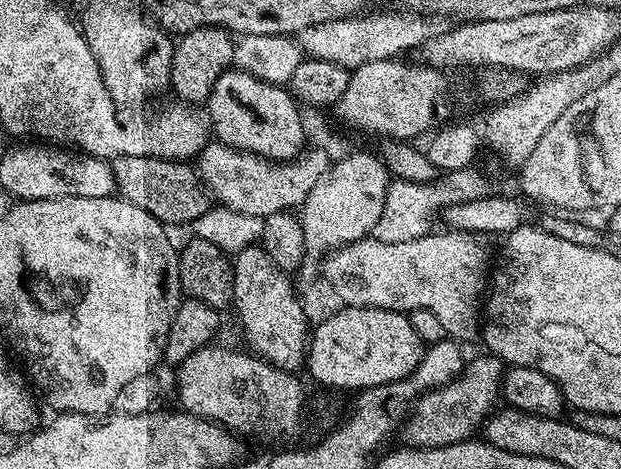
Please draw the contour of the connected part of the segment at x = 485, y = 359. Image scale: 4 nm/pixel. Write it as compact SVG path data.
M482 354L483 356L479 356L476 360L468 359L466 361L465 367L462 372L459 373L458 376L455 377L454 380L448 382L448 384L443 385L441 388L433 388L430 392L426 392L424 396L419 397L418 400L415 401L409 415L406 417L405 423L401 428L401 436L403 432L403 441L402 443L406 445L408 448L440 448L441 446L449 446L450 444L456 444L457 442L461 442L462 440L470 440L472 437L476 435L475 427L482 425L484 421L486 421L487 417L491 415L492 412L496 411L497 405L501 400L501 385L503 383L503 374L505 371L505 365L502 360L497 356L492 356L490 354Z

